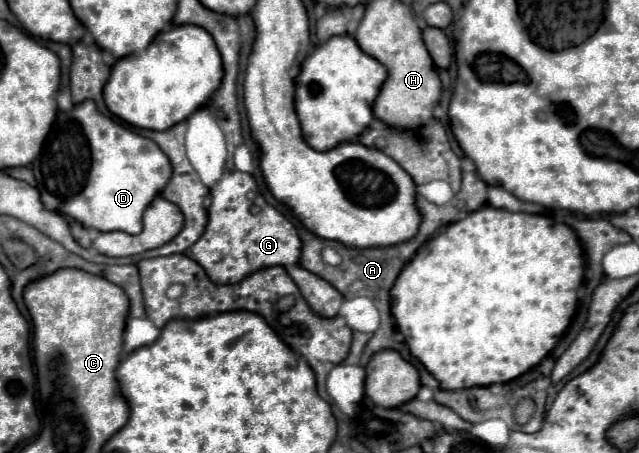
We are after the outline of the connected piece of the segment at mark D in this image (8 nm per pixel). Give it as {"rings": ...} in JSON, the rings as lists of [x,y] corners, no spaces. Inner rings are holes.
{"rings":[[[92,100],[80,102],[70,112],[60,112],[56,116],[54,126],[44,142],[42,154],[38,156],[34,166],[38,174],[40,200],[44,202],[46,210],[70,216],[86,228],[100,232],[120,230],[126,234],[140,234],[144,210],[164,190],[168,178],[172,176],[172,166],[166,154],[156,146],[156,142],[132,132],[112,118],[102,116]]]}

